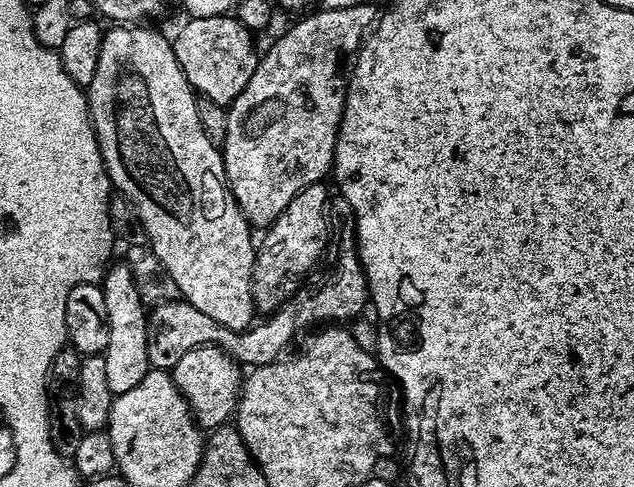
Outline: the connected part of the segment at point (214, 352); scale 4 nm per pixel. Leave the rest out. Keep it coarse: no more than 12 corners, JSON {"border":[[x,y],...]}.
{"border":[[218,345],[169,372],[200,429],[234,418],[241,366]]}

